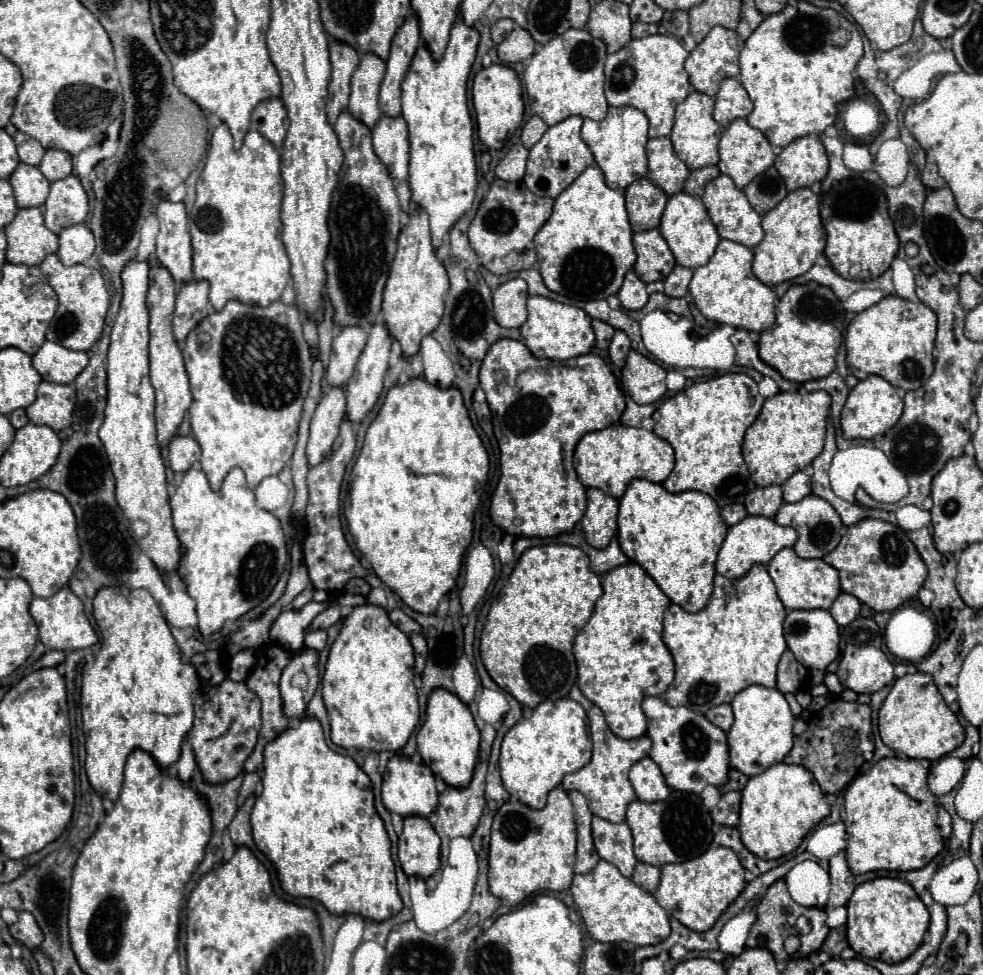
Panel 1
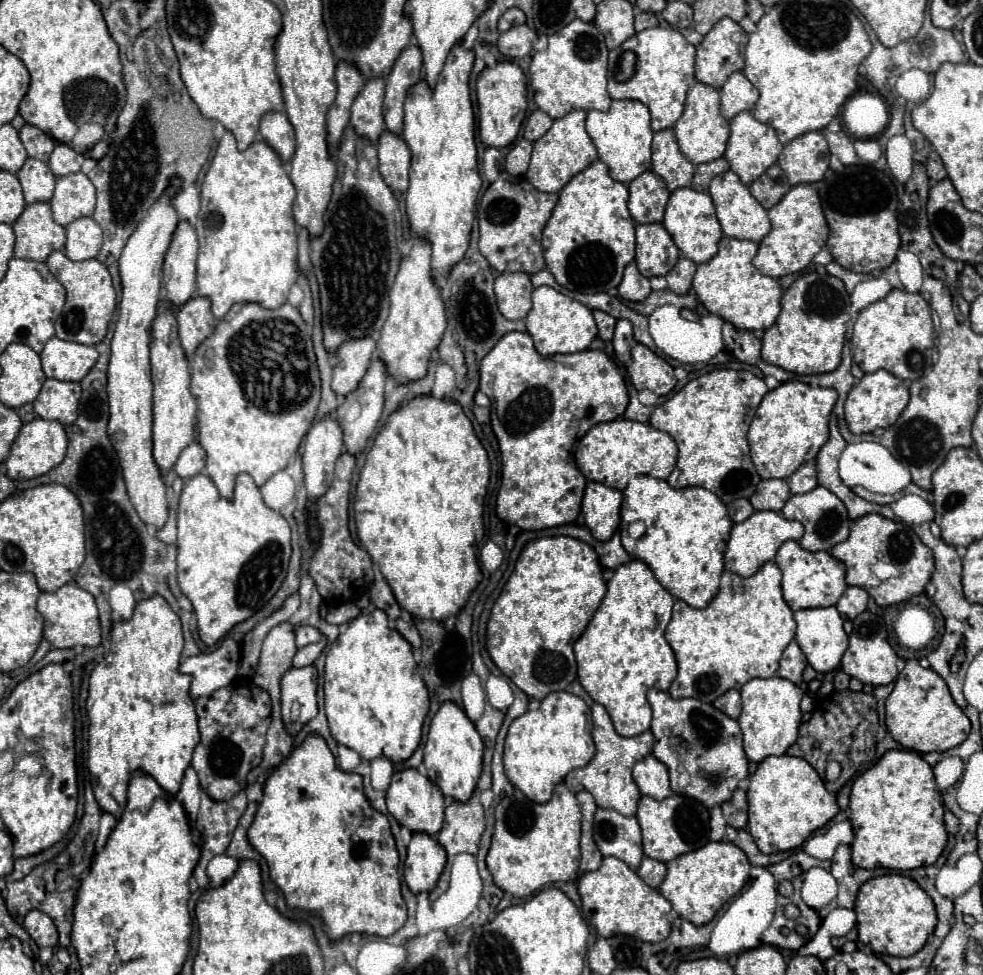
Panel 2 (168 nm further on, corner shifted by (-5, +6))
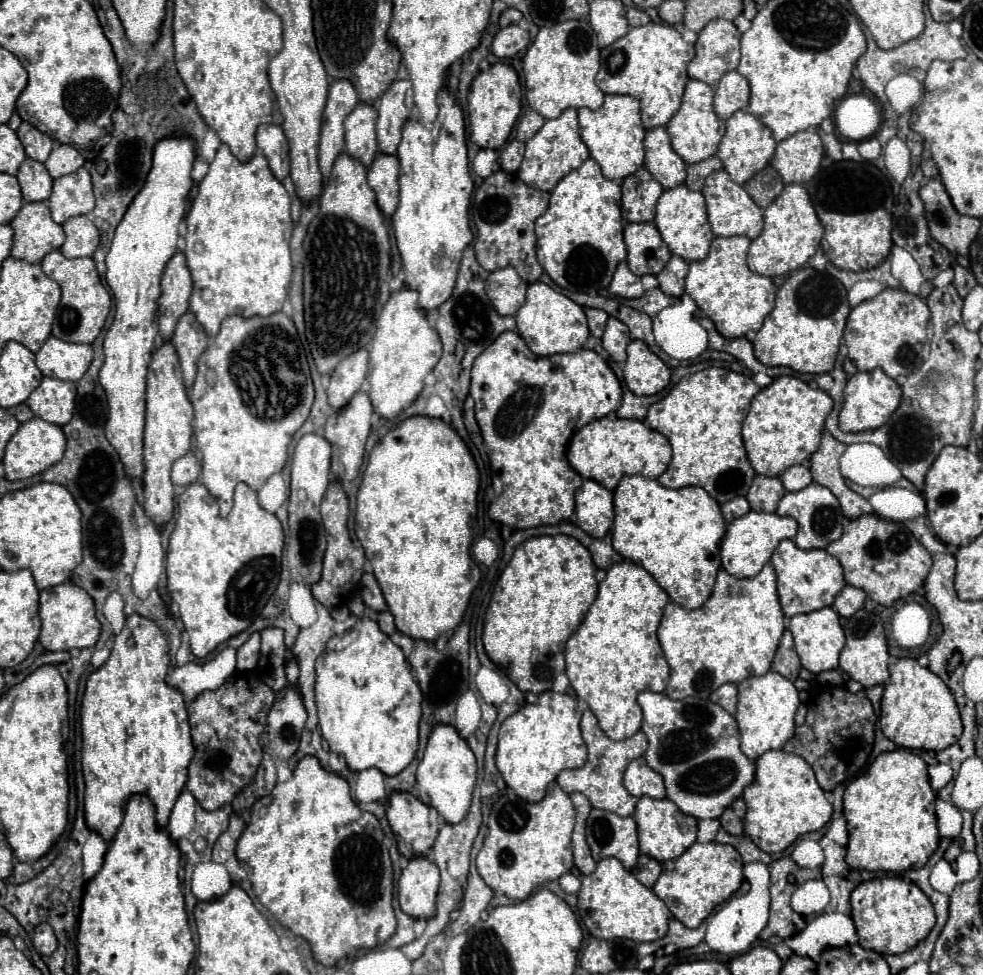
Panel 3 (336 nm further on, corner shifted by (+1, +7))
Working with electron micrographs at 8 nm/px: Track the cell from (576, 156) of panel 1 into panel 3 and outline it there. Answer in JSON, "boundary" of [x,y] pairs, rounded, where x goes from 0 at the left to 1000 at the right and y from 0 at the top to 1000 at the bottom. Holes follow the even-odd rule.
{"boundary":[[[578,111],[568,121],[555,123],[553,129],[545,135],[545,139],[539,146],[535,146],[535,158],[527,174],[527,183],[535,187],[539,193],[560,197],[578,176],[586,174],[598,162],[598,152],[588,135],[588,117],[584,111]]]}

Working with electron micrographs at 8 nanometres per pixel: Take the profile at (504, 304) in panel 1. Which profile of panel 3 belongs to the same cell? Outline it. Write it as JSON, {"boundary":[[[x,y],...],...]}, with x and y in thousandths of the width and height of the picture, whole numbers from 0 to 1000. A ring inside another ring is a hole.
{"boundary":[[[521,273],[498,279],[494,287],[494,302],[505,320],[511,324],[523,324],[527,320],[527,316],[535,308],[535,295],[537,291],[531,289],[531,285]]]}

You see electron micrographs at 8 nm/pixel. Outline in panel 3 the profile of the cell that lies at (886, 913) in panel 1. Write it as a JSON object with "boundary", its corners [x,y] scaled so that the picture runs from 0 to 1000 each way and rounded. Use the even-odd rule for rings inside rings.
{"boundary":[[[889,901],[877,905],[867,917],[867,944],[873,956],[873,968],[893,978],[918,978],[938,966],[952,948],[950,929],[944,919],[920,901]]]}

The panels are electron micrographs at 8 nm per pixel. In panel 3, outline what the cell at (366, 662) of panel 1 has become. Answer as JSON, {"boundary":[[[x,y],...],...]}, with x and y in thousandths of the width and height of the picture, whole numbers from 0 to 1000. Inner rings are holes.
{"boundary":[[[366,634],[350,652],[340,652],[321,679],[320,720],[323,747],[334,761],[336,771],[348,775],[360,792],[385,788],[393,796],[407,794],[423,775],[426,743],[429,734],[429,710],[413,683],[409,667],[385,644],[380,636]]]}

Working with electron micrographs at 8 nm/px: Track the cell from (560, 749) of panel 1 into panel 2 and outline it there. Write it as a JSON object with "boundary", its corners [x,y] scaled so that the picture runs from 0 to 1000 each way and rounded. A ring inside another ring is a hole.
{"boundary":[[[568,709],[568,711],[555,713],[547,729],[537,729],[531,735],[523,737],[517,748],[515,764],[513,764],[513,789],[519,803],[527,807],[543,824],[555,824],[562,817],[564,805],[568,805],[576,797],[578,791],[594,787],[602,778],[604,760],[602,760],[601,750],[597,747],[599,735],[600,727],[594,717],[578,709]]]}

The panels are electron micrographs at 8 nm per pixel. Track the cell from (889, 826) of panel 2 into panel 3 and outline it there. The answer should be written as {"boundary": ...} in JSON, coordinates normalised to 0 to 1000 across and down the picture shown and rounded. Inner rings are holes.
{"boundary":[[[924,768],[895,773],[879,794],[861,805],[859,839],[865,853],[861,868],[863,888],[913,896],[928,889],[938,890],[956,862],[950,823],[952,812],[944,802],[943,784],[934,773]]]}

